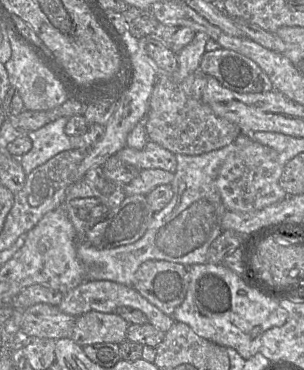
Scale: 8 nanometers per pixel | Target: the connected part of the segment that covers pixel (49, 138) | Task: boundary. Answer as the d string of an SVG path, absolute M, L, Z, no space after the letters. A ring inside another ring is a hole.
M61 117L38 130L28 133L32 148L18 159L26 175L60 152L71 150L69 136L64 128L70 117Z

